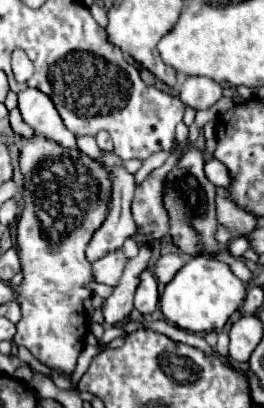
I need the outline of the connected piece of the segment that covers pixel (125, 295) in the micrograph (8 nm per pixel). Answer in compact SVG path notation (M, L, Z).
M142 244L140 246L140 254L132 260L128 260L126 268L124 268L124 274L118 282L118 286L114 288L112 296L104 300L102 304L102 314L104 314L104 322L106 324L122 324L126 322L126 318L130 316L132 312L132 300L134 300L134 292L136 292L136 286L138 286L138 276L140 272L148 266L152 258L152 246L150 244Z

